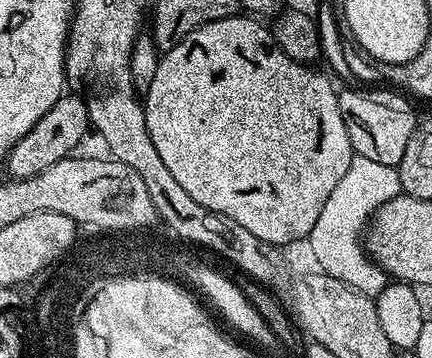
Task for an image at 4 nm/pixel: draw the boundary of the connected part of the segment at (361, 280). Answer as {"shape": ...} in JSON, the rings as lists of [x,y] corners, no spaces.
{"shape":[[[352,155],[349,170],[345,170],[345,178],[341,178],[333,194],[329,194],[329,202],[325,202],[321,215],[317,217],[317,226],[313,226],[311,231],[310,239],[319,263],[318,271],[352,284],[361,292],[377,294],[381,291],[389,283],[389,277],[367,255],[365,229],[374,217],[376,208],[400,195],[400,192],[398,167],[381,166],[381,162]]]}

